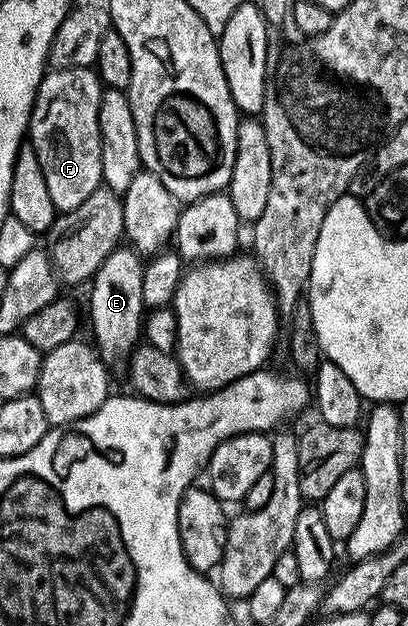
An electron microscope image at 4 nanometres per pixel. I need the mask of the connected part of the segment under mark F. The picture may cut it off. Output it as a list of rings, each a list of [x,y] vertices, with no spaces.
[[[91,66],[82,68],[66,68],[65,70],[49,69],[36,89],[36,99],[32,105],[30,123],[30,145],[38,156],[38,164],[42,164],[42,176],[46,178],[46,189],[50,192],[50,200],[54,200],[54,208],[65,212],[78,208],[90,194],[102,186],[102,140],[100,139],[100,101],[105,87],[99,74]]]

